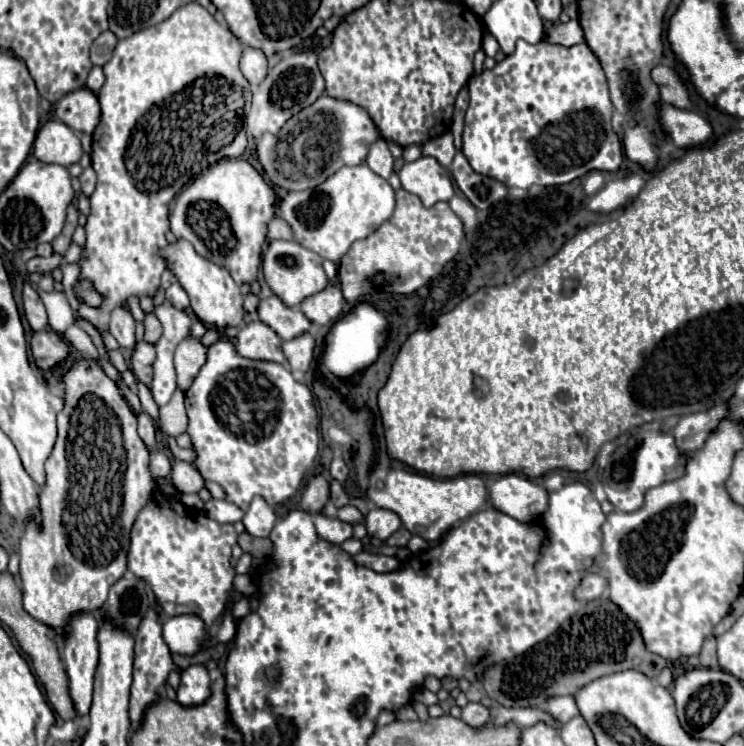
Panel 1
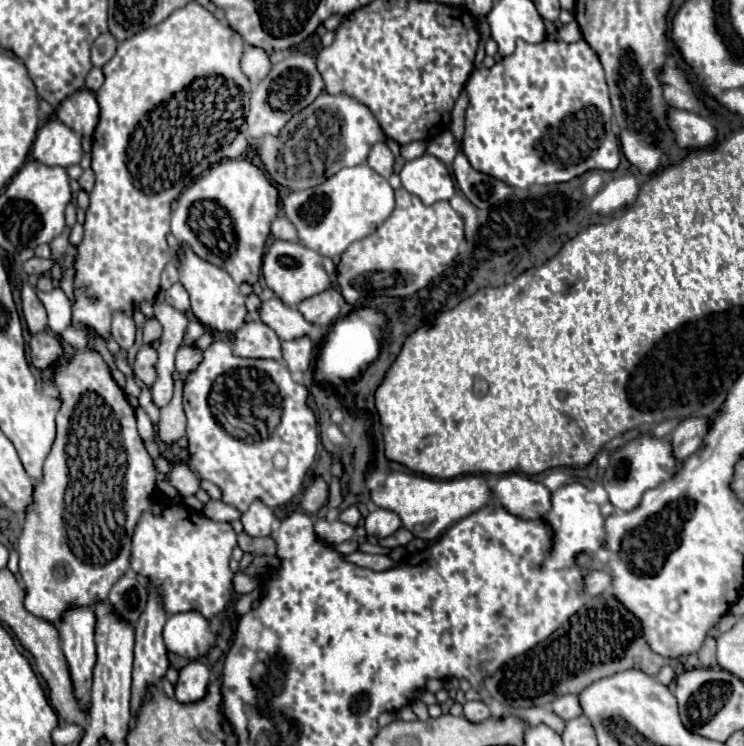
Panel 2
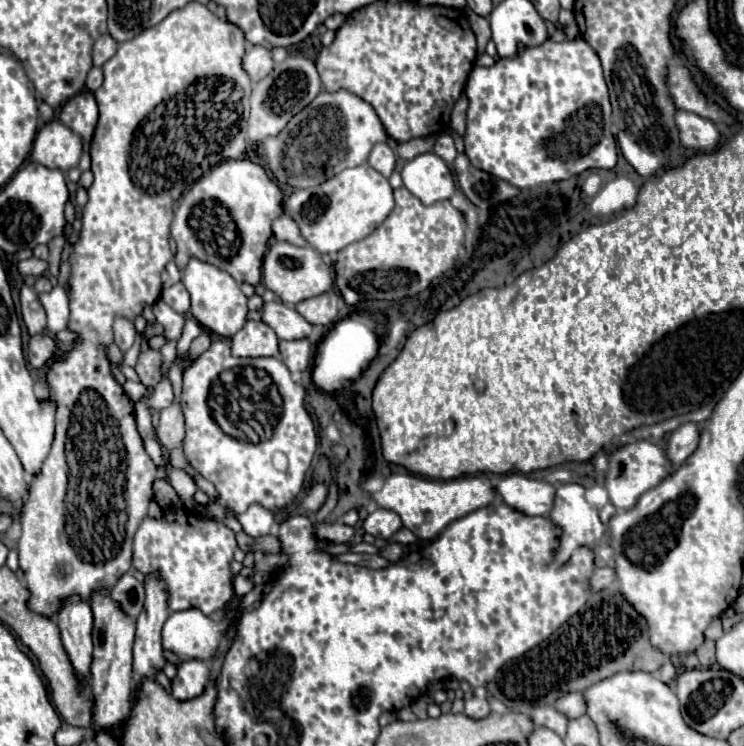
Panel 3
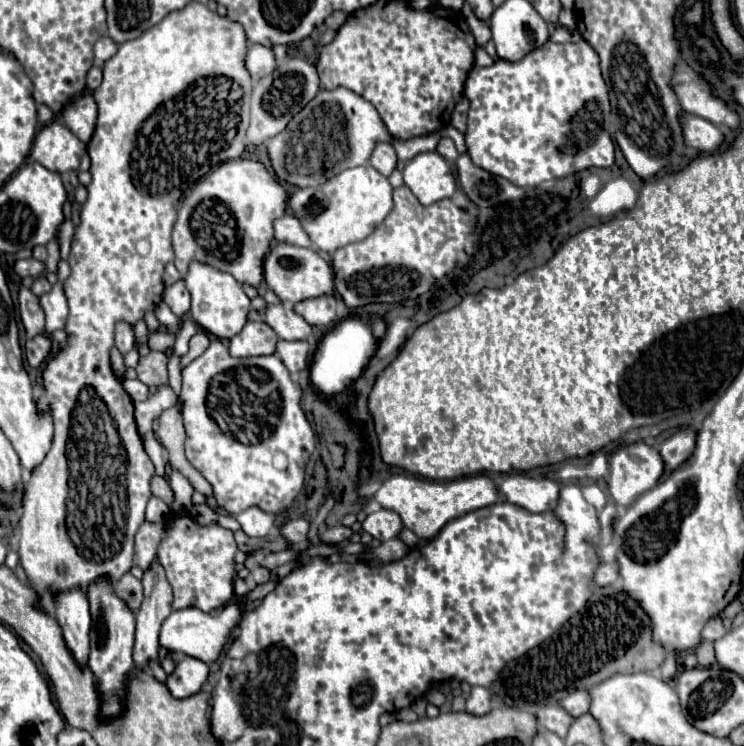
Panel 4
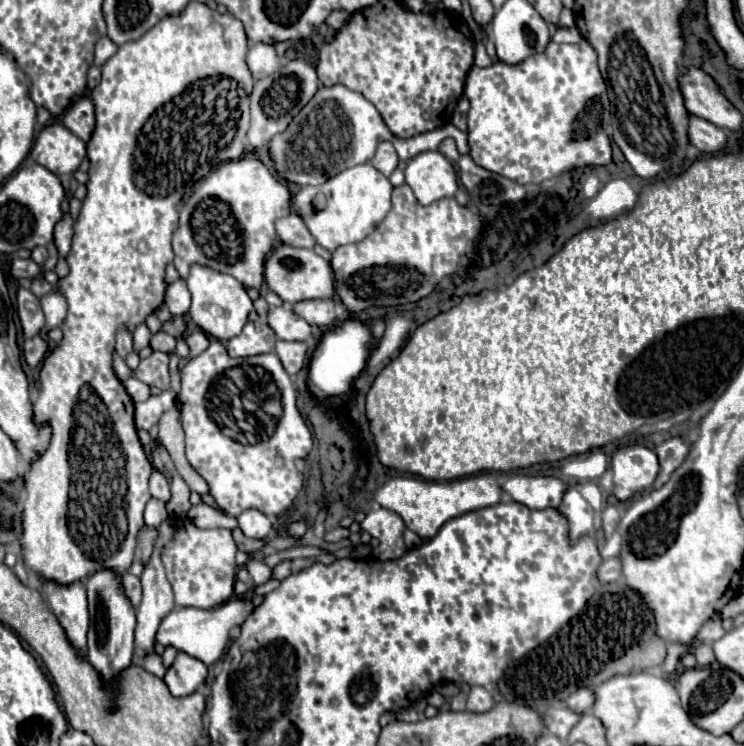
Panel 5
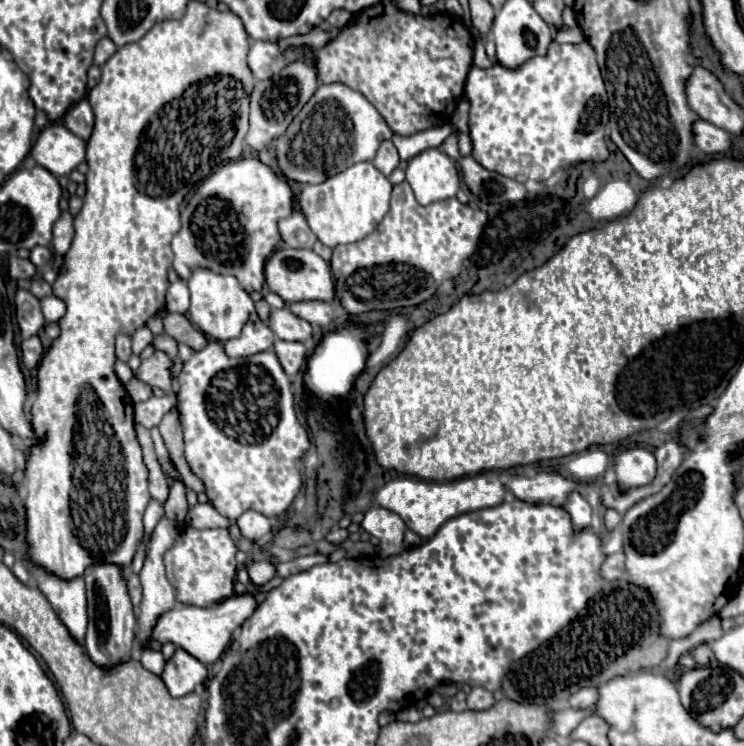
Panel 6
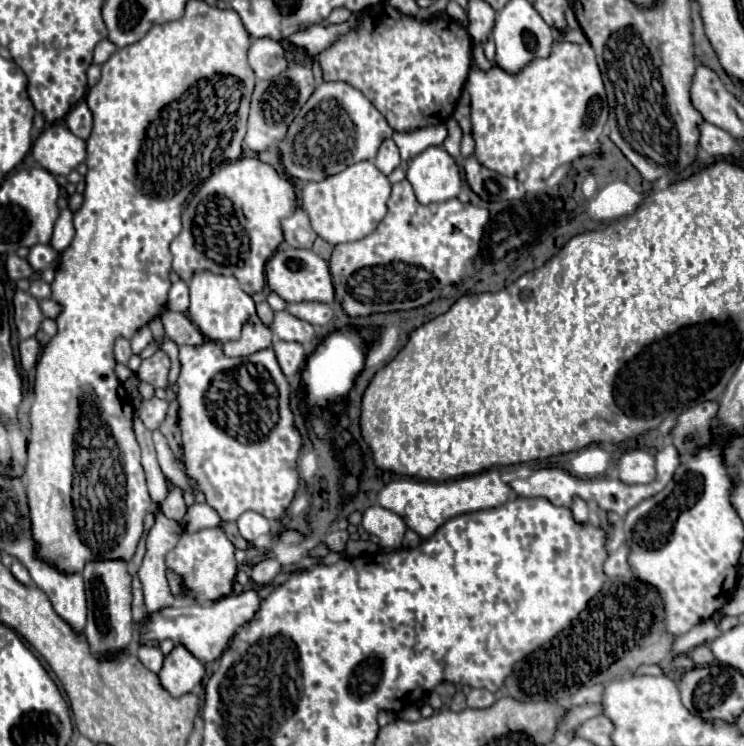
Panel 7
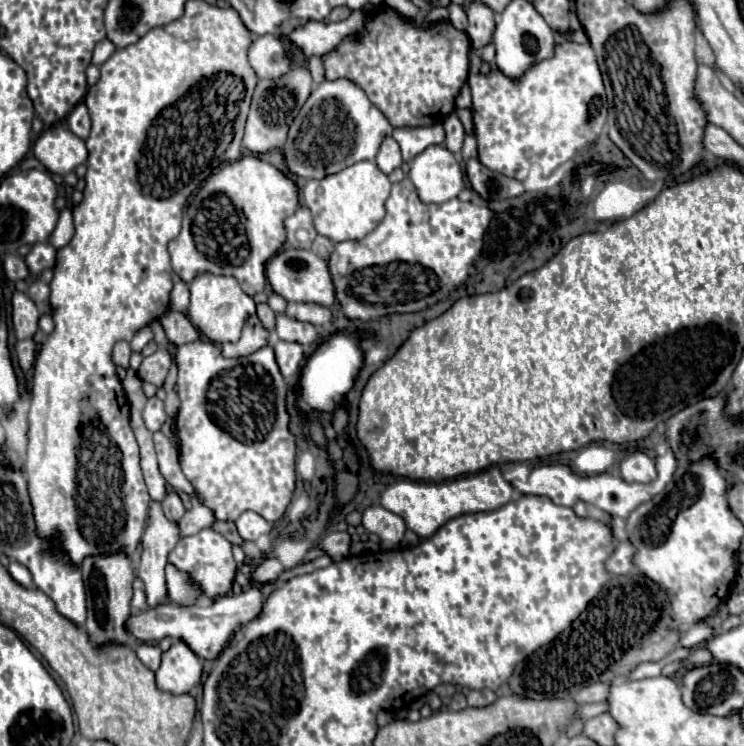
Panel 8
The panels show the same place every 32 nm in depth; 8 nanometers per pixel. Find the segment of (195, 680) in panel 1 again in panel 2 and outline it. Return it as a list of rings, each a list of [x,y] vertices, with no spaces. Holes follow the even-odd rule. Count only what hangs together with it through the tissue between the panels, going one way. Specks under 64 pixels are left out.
[[[188,662],[178,670],[178,682],[174,696],[178,702],[194,702],[206,694],[210,668],[204,662]]]

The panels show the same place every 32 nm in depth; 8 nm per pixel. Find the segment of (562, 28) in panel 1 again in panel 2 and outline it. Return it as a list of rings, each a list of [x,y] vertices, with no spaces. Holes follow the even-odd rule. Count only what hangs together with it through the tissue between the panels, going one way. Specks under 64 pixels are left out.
[[[570,22],[566,26],[560,26],[556,30],[556,34],[552,34],[550,38],[552,40],[562,40],[562,42],[578,42],[578,40],[582,40],[582,34],[580,34],[578,24],[576,22]]]

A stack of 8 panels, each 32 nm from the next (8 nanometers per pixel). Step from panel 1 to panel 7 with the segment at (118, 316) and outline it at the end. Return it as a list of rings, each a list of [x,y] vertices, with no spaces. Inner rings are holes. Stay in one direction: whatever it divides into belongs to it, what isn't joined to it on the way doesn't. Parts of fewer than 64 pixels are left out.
[[[118,338],[116,344],[114,344],[114,358],[116,362],[120,364],[128,364],[128,358],[132,356],[132,350],[130,350],[130,342],[126,338]]]

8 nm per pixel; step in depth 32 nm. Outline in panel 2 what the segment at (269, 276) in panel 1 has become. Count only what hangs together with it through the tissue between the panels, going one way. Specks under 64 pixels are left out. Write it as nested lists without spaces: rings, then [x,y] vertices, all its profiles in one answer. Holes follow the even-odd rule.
[[[274,240],[264,254],[264,264],[262,264],[262,274],[266,280],[266,286],[284,302],[284,304],[298,304],[310,296],[316,296],[324,292],[324,288],[330,288],[332,280],[328,272],[324,270],[322,256],[318,252],[312,252],[310,248],[294,242],[284,242],[284,240]]]

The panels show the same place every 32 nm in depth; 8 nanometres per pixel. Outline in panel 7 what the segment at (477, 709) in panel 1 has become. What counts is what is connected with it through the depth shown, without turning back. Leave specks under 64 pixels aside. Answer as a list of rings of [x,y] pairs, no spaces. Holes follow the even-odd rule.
[[[474,688],[468,694],[468,706],[470,708],[488,708],[496,702],[496,696],[490,690],[484,688]]]

